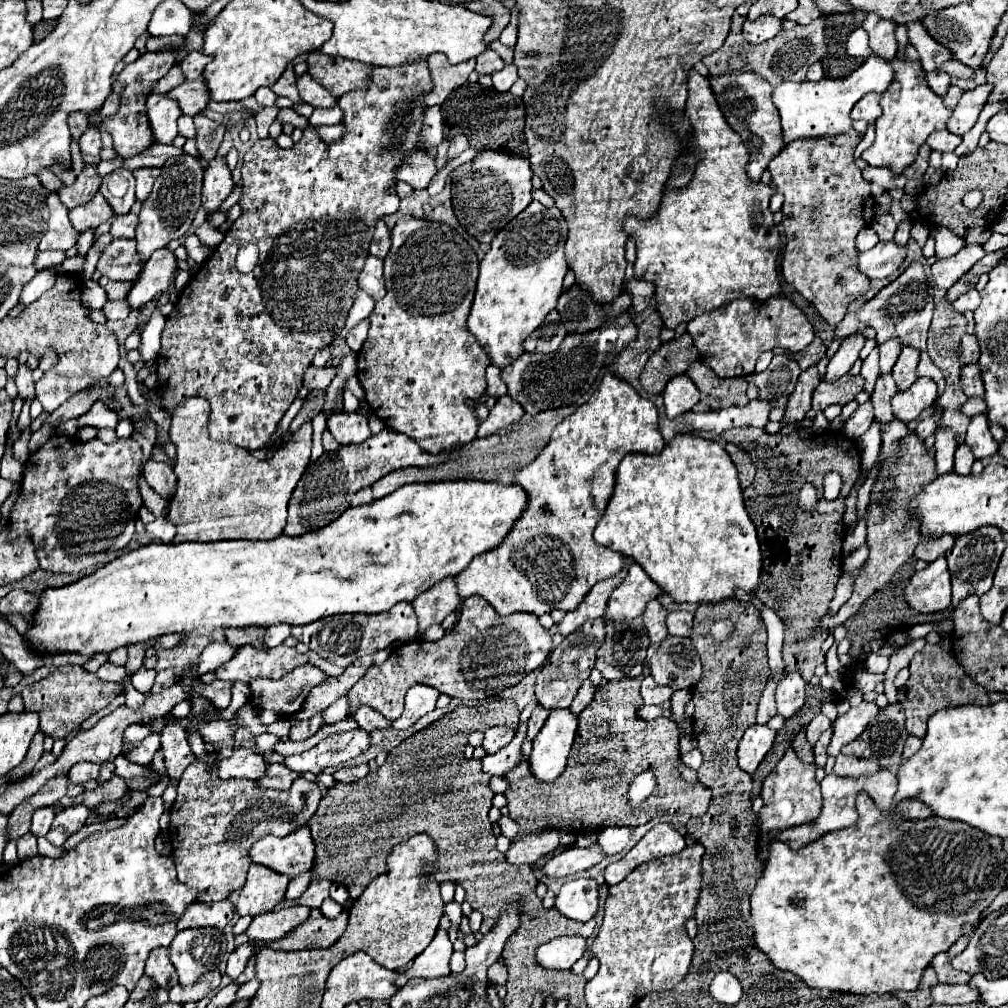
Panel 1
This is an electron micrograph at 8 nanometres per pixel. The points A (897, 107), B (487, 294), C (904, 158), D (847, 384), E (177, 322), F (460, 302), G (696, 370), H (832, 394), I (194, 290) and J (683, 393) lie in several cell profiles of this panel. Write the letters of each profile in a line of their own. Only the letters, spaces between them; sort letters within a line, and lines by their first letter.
A C
B
D H
E I
F
G
J

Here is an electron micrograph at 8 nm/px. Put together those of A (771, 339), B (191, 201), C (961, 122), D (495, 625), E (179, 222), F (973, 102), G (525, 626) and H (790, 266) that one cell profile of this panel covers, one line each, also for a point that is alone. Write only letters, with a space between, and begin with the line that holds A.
A
B E
C F
D G
H

